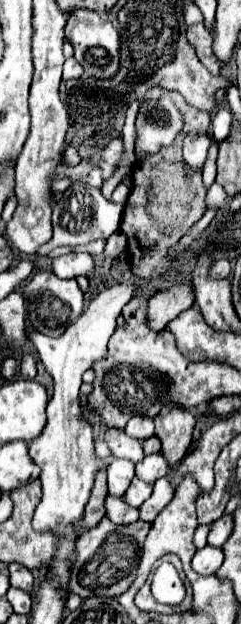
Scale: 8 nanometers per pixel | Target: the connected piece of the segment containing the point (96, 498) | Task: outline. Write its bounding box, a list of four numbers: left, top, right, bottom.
[73,470,107,536]

